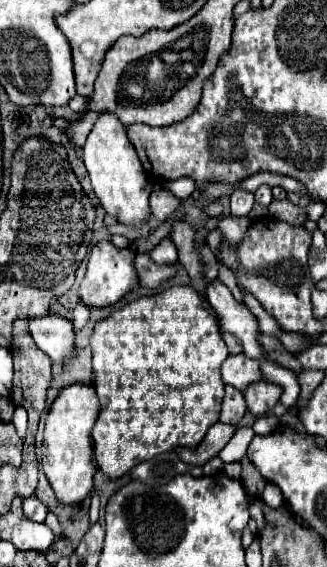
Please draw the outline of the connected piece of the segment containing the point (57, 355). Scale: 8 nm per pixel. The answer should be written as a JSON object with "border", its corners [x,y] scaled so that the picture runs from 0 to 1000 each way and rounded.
{"border":[[[147,554],[135,561],[86,561],[86,582],[122,617],[135,617],[159,638],[202,638],[232,628],[220,568]]]}

